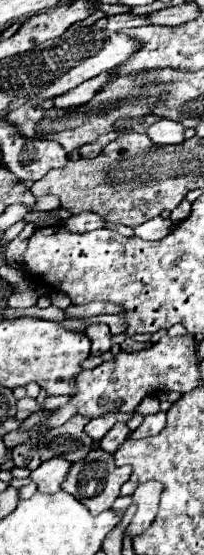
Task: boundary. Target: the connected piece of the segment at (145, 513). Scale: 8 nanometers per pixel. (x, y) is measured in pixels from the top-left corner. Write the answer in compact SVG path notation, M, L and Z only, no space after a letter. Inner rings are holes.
M147 481L137 487L137 491L133 493L133 503L137 503L137 513L131 525L125 529L125 535L135 537L149 529L149 525L157 515L161 493L163 493L163 483L159 481Z

